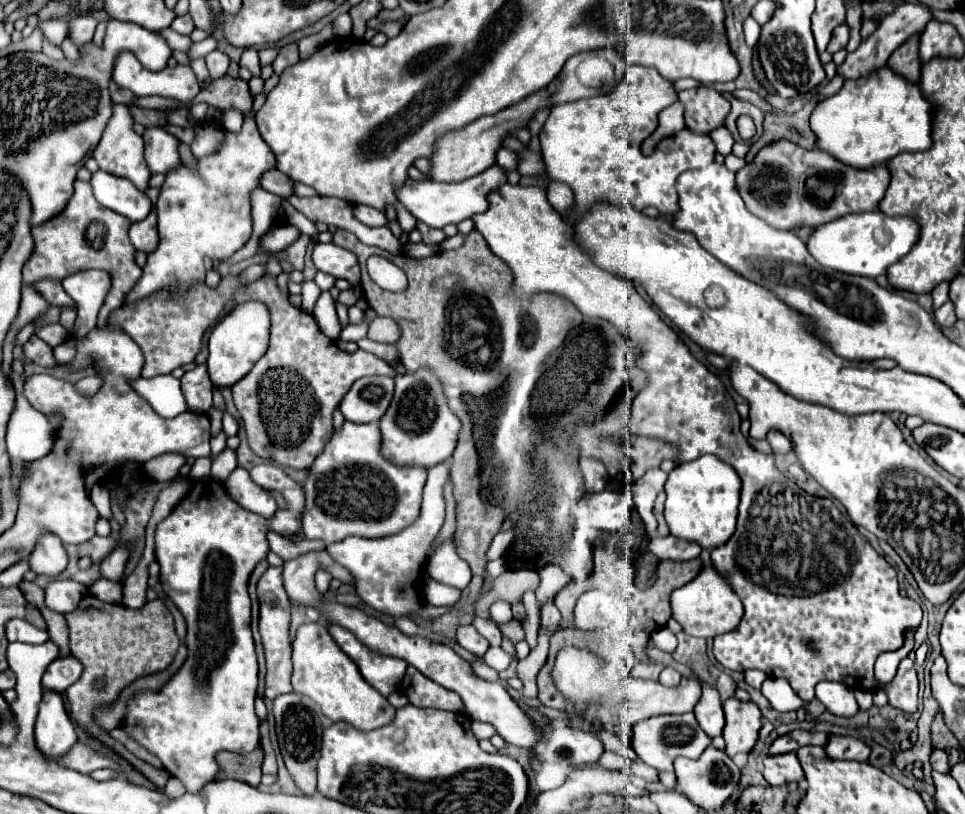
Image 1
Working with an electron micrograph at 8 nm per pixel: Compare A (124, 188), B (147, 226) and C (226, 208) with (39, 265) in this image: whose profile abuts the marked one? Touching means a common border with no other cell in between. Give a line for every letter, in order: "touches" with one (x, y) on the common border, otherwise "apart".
A: touches (105, 207)
B: touches (129, 237)
C: touches (134, 287)

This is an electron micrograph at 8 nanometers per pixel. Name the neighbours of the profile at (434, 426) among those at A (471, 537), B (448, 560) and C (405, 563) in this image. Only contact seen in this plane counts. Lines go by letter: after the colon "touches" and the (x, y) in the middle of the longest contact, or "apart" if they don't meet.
A: touches (460, 429)
B: apart
C: touches (438, 462)

